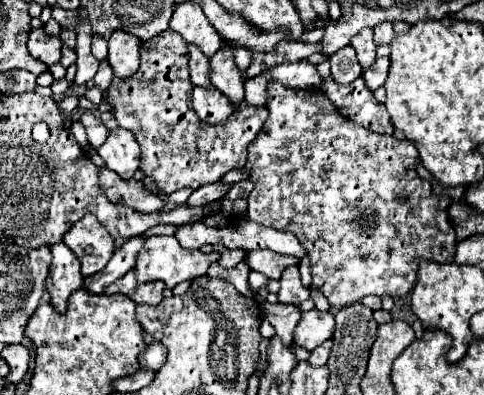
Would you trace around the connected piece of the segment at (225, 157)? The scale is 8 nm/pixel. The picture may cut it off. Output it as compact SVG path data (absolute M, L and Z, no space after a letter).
M167 29L141 43L141 67L137 75L133 79L115 77L107 91L119 127L129 129L141 145L141 171L153 177L157 189L165 195L183 187L197 189L221 181L231 169L245 167L247 145L257 137L267 119L267 107L253 107L241 101L241 107L233 111L225 125L203 123L191 105L193 83L187 61L187 43L181 35Z

